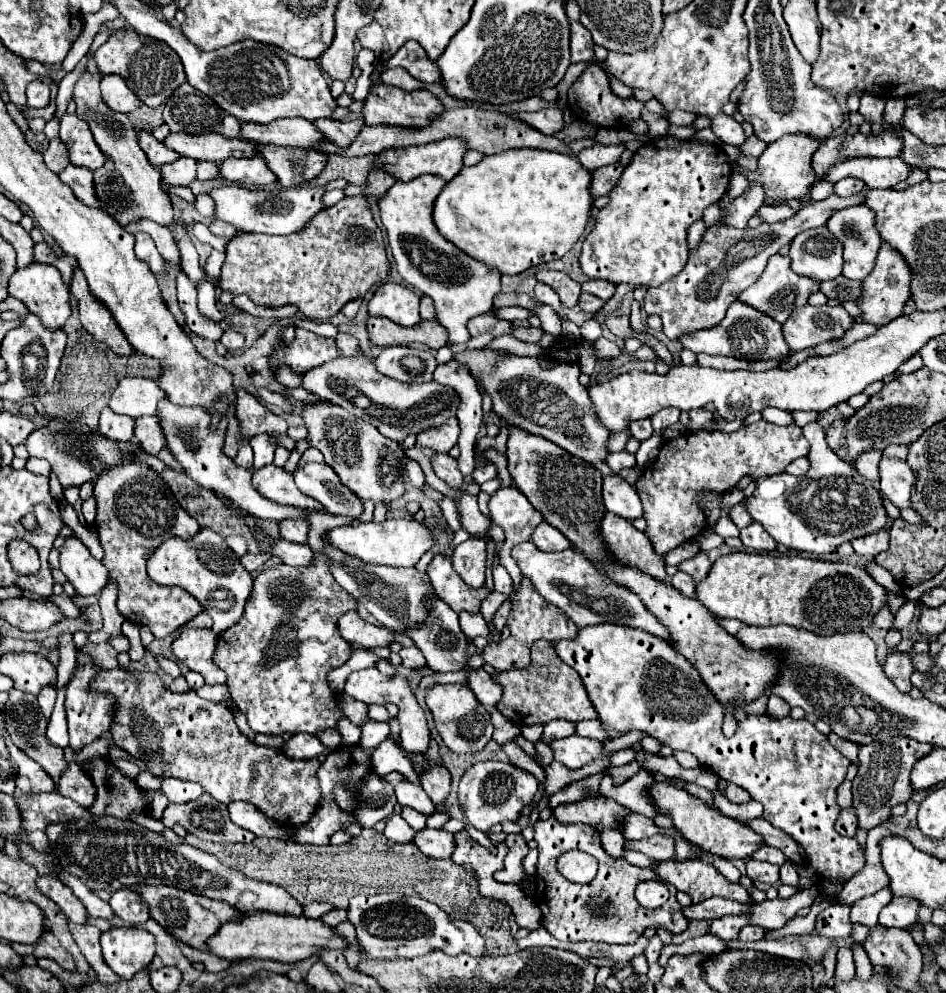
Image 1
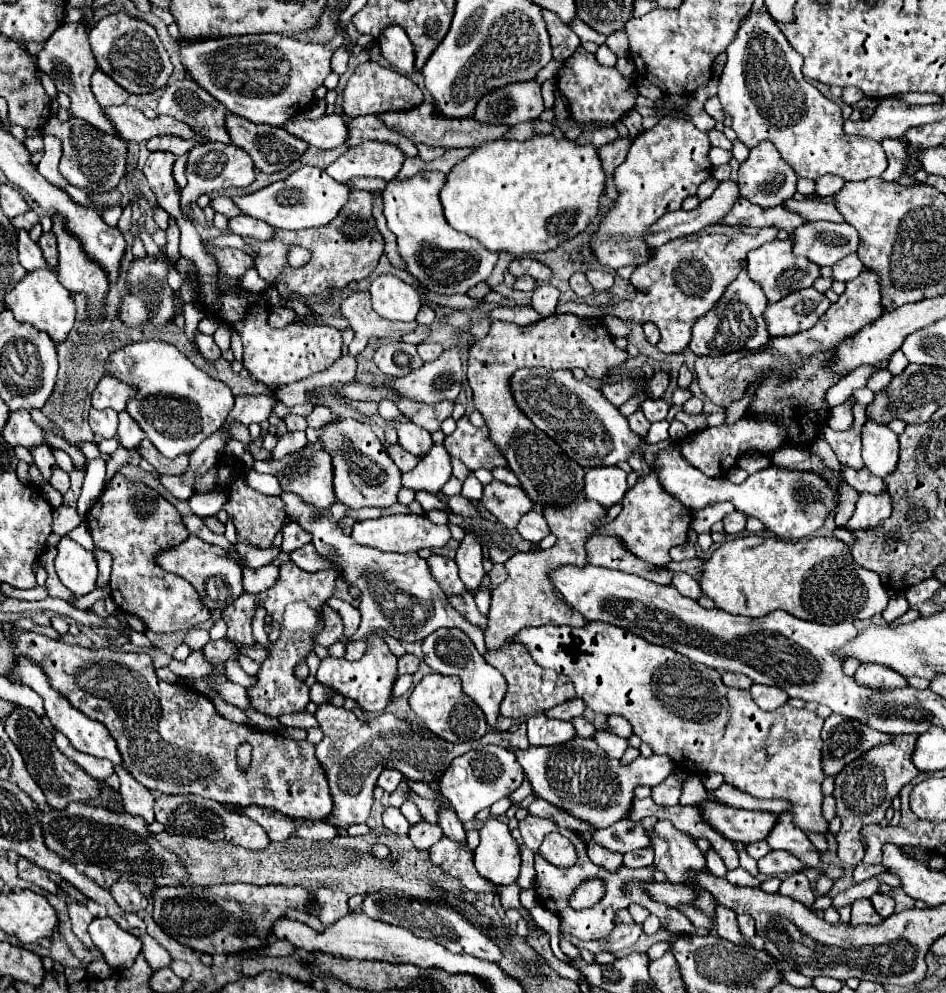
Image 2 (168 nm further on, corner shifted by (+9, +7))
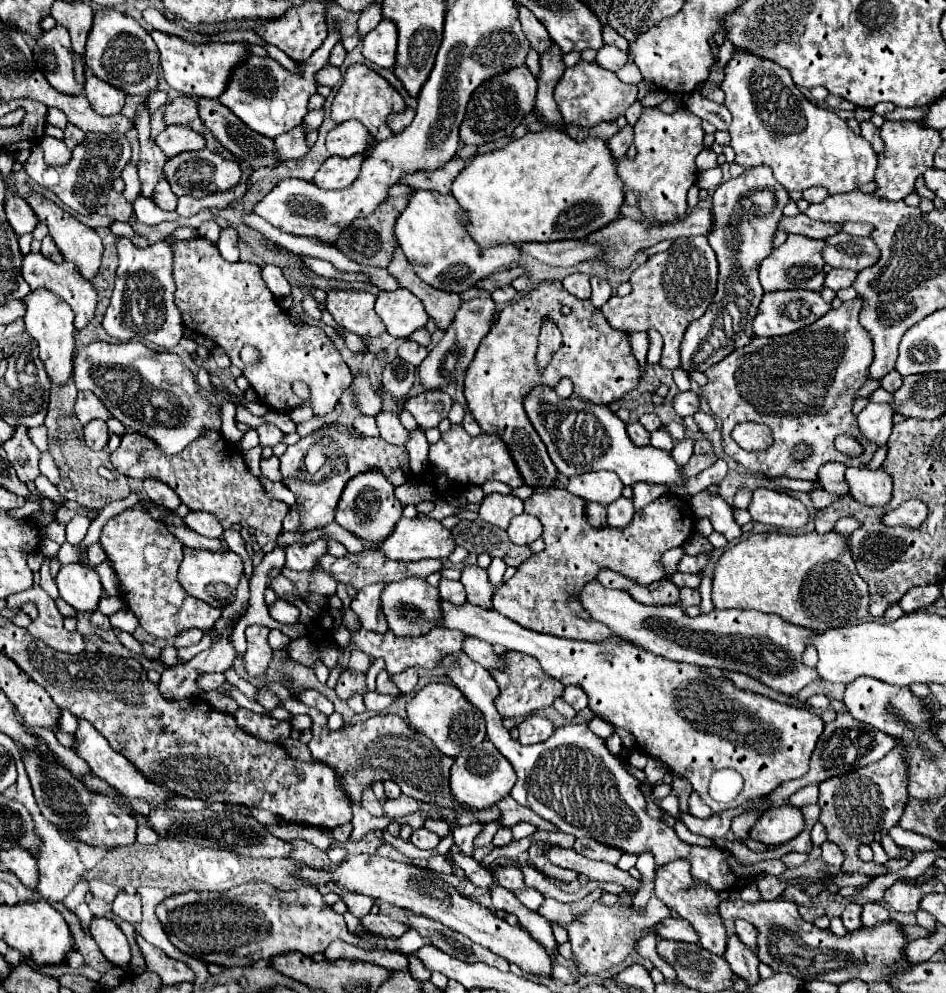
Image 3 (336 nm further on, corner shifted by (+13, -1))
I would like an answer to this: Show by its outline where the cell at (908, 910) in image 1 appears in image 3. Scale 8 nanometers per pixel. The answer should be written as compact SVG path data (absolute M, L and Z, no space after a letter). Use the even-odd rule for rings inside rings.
M865 903L863 905L863 911L861 911L863 927L873 927L879 923L889 923L889 921L891 921L889 911L883 905L879 905L879 903Z

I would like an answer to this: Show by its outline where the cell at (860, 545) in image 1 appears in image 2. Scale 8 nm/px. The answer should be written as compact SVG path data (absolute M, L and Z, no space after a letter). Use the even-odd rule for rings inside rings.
M887 491L883 495L863 493L857 499L857 507L855 507L853 517L847 523L847 529L851 533L855 533L859 529L875 529L889 515L891 515L891 499L889 499Z

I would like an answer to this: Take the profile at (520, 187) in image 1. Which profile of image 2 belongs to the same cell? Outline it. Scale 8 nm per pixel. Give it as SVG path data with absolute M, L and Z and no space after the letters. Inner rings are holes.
M535 135L529 141L499 139L477 147L449 171L439 199L443 205L443 215L453 229L467 233L493 253L507 251L519 257L553 251L563 241L569 241L581 233L597 215L603 189L605 173L593 145L579 147L569 139L557 141L553 135Z

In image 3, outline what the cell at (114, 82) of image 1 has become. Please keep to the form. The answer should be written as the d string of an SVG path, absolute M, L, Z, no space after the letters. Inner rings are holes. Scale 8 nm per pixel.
M87 71L85 97L89 99L93 111L99 115L115 115L123 109L125 103L125 93L121 89L115 89L113 85L97 79L91 71Z

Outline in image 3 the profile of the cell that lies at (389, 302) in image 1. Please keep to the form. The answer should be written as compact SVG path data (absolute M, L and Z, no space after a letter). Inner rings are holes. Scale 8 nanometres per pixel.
M407 289L381 291L375 303L375 311L383 319L387 333L399 339L405 339L413 331L425 327L429 319L421 299Z

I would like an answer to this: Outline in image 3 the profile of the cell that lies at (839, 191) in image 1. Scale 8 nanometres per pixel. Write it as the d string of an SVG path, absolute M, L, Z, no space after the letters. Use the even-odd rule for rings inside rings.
M809 187L803 191L803 199L807 203L821 203L825 197L827 197L827 189L821 189L821 187Z

